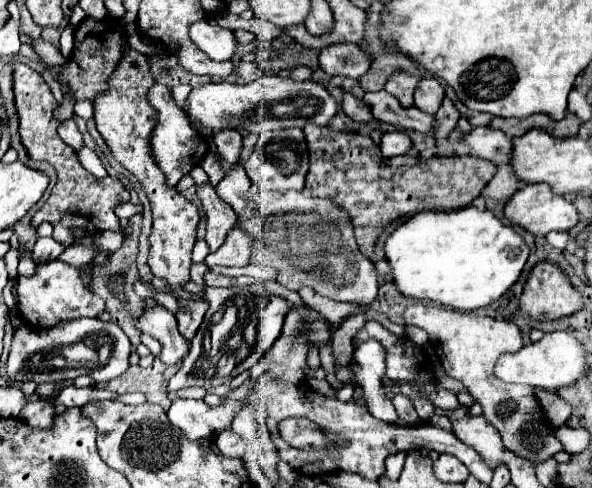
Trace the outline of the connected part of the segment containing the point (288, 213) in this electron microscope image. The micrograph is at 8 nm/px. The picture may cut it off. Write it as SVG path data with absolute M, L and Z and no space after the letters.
M297 191L267 193L257 207L255 219L241 227L253 239L251 263L275 267L279 271L277 281L287 281L289 289L297 291L301 285L309 285L323 297L361 305L377 297L375 265L357 249L349 217L333 201L305 197Z

